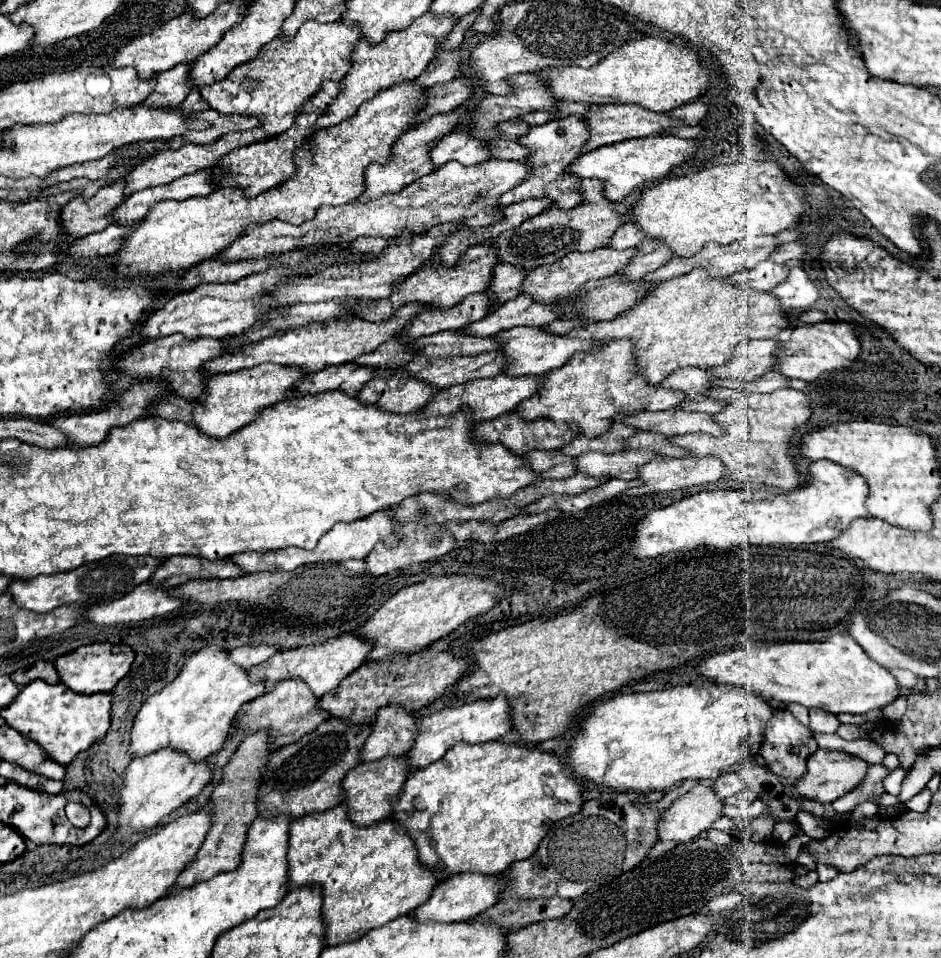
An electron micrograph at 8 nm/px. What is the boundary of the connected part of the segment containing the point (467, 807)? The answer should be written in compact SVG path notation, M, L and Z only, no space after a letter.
M489 740L477 746L459 742L437 762L411 772L407 788L403 788L403 800L399 800L399 808L389 818L409 830L421 862L429 868L437 868L447 876L459 872L503 874L513 862L525 860L535 852L553 822L573 816L583 804L583 786L555 754L529 748L523 742L507 744L503 740Z

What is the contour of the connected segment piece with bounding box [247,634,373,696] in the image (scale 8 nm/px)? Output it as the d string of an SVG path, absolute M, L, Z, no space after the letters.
M341 634L335 638L325 640L323 644L311 644L311 646L301 646L301 648L293 648L293 650L283 650L277 652L275 656L271 656L269 660L265 660L263 664L257 664L255 668L247 670L251 680L271 680L271 682L279 682L285 678L303 678L315 696L323 696L327 692L331 692L333 688L337 688L337 684L355 668L359 668L365 658L371 652L371 640L357 636L357 634Z

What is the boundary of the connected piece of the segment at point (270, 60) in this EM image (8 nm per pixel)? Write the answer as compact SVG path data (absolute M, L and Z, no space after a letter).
M307 20L293 38L275 38L263 48L261 56L237 66L221 82L203 86L201 96L217 112L259 116L265 132L277 136L295 124L299 108L319 92L323 80L341 80L349 72L353 64L351 56L359 38L361 30L357 24L347 24L343 20L329 24Z

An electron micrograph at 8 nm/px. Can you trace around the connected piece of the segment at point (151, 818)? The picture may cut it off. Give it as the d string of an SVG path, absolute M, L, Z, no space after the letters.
M165 746L153 754L133 758L123 774L125 788L119 794L119 834L117 838L127 838L135 830L157 826L163 816L179 808L189 798L197 796L213 778L213 768L205 760L193 762L185 752Z

